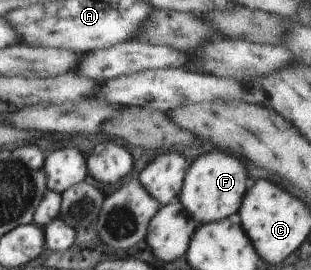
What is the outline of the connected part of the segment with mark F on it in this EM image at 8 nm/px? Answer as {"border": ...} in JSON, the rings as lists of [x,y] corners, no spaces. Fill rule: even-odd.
{"border":[[[217,149],[212,153],[204,153],[193,161],[186,170],[178,198],[196,225],[220,221],[239,211],[251,183],[246,171],[240,159]]]}

